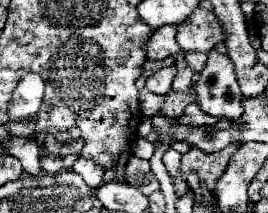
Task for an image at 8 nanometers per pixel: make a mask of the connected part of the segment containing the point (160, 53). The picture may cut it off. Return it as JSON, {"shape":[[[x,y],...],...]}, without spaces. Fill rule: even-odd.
{"shape":[[[162,26],[162,30],[156,30],[150,40],[146,54],[150,60],[162,60],[166,56],[174,56],[180,50],[176,42],[176,26]]]}

